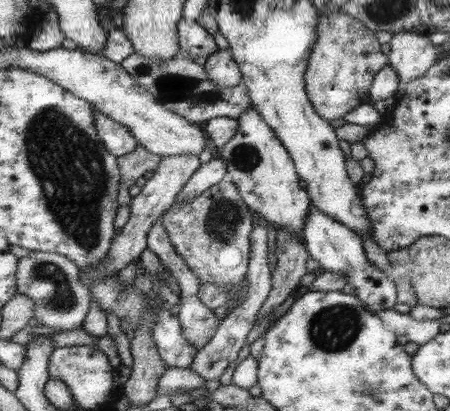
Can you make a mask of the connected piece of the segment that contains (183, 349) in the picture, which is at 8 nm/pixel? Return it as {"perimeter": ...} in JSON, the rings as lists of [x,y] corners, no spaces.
{"perimeter":[[[160,306],[154,321],[153,340],[163,362],[171,368],[189,369],[194,364],[198,350],[187,342],[182,333],[181,319]]]}

